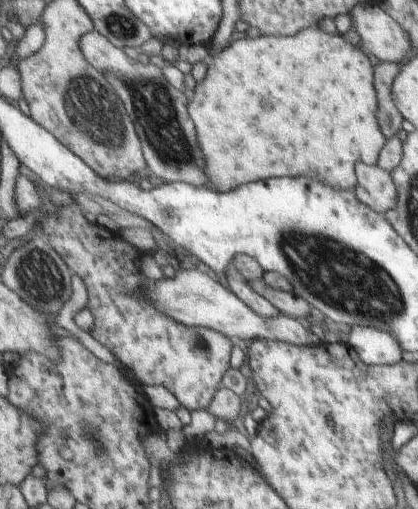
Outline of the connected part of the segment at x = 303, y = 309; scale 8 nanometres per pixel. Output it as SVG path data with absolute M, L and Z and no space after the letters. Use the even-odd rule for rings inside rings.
M261 278L248 280L247 286L249 286L249 290L253 290L265 298L280 314L285 314L295 320L310 318L314 314L310 312L311 308L306 300L297 297L293 292L281 292L271 286L267 287Z

